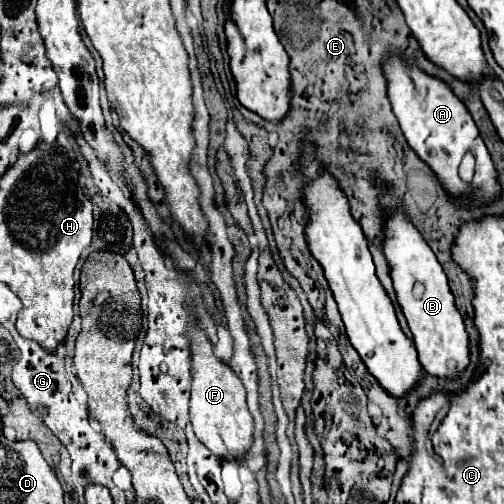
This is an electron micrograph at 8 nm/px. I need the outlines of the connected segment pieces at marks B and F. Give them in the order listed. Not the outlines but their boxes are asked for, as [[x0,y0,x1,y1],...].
[[384,210,470,378],[190,324,254,460]]

